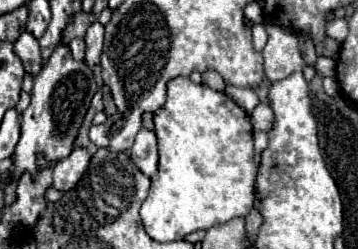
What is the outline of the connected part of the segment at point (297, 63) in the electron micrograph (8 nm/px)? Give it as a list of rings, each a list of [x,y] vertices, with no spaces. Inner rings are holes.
[[[264,23],[264,27],[268,34],[268,43],[262,55],[264,55],[264,69],[268,81],[274,83],[286,79],[294,71],[304,71],[304,77],[310,81],[316,69],[308,67],[302,61],[296,33],[274,23]]]

